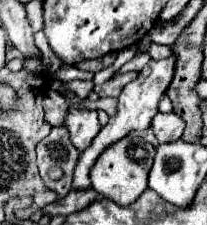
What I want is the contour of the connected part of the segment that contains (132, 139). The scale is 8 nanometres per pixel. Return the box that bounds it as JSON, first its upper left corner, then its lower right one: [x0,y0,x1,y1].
[90,135,156,205]

